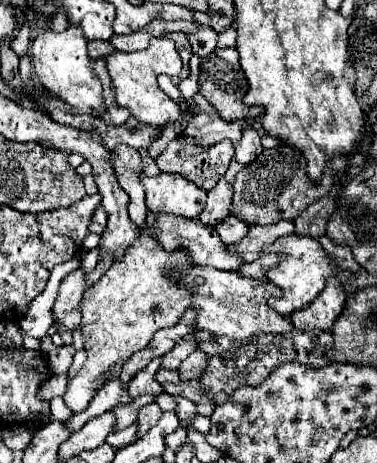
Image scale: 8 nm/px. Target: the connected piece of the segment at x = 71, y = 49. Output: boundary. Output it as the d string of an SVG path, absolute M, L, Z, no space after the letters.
M67 23L67 29L61 33L47 27L33 39L31 57L33 57L33 69L37 81L43 87L47 87L51 95L69 103L77 113L89 113L97 117L101 115L101 111L105 111L105 107L101 103L101 83L91 73L89 67L89 55L85 43L87 43L85 35L83 31L79 31L79 25L75 23Z

